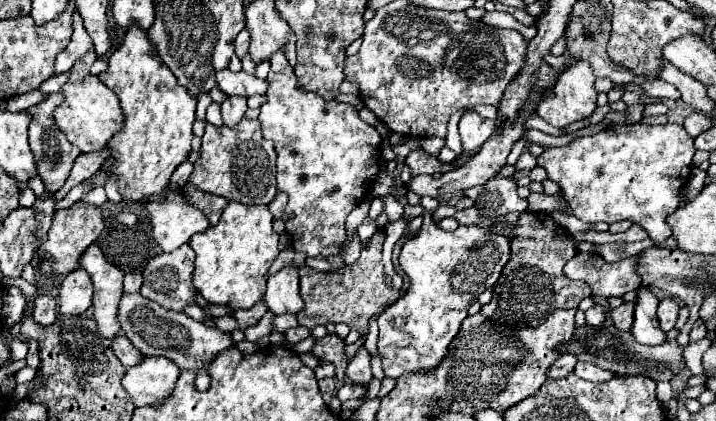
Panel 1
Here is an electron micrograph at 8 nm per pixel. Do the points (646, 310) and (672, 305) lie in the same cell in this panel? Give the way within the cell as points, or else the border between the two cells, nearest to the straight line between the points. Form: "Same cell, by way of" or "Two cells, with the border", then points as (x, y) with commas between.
Two cells, with the border (659, 301), (659, 305), (657, 308), (657, 318), (660, 327), (662, 328), (662, 331), (666, 332)

